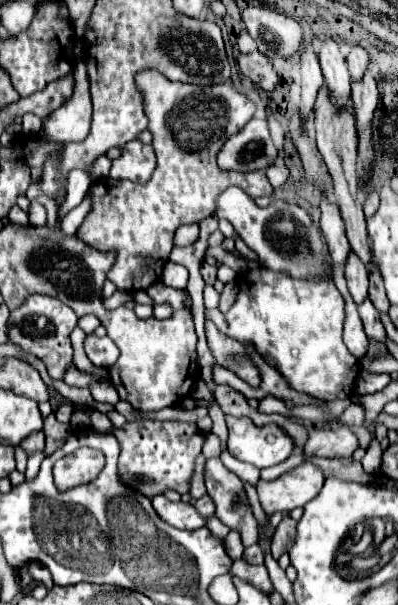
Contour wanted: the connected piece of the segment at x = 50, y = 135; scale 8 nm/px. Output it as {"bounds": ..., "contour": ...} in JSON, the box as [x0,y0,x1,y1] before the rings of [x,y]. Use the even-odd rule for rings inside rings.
{"bounds":[41,62,91,142],"contour":[[[79,62],[73,70],[75,94],[43,122],[41,140],[49,142],[79,142],[87,138],[91,126],[91,97],[85,62]]]}

